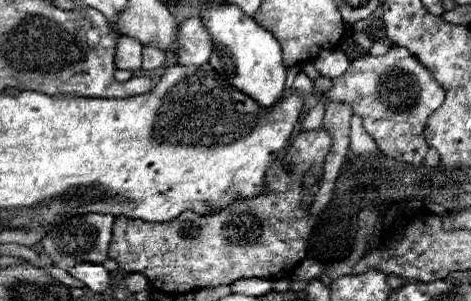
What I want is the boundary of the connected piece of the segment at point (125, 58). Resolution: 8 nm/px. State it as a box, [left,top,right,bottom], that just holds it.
[114,35,142,69]

